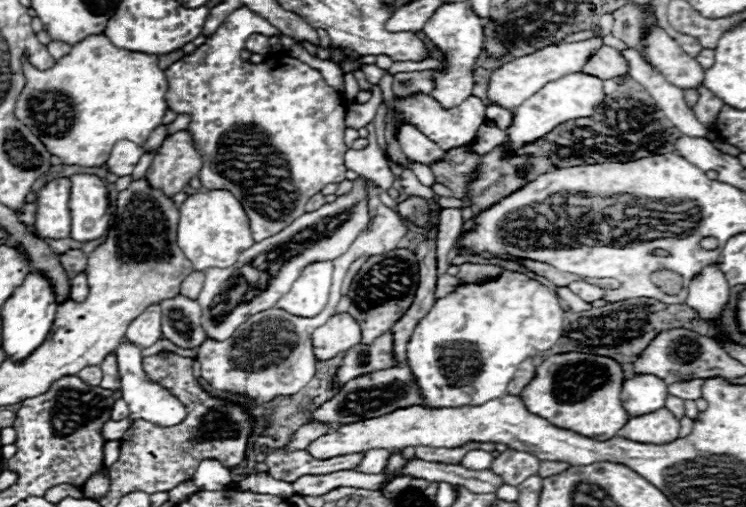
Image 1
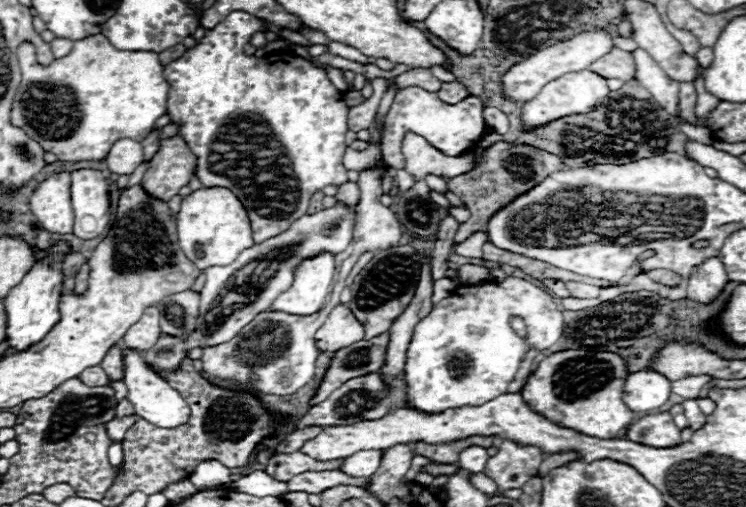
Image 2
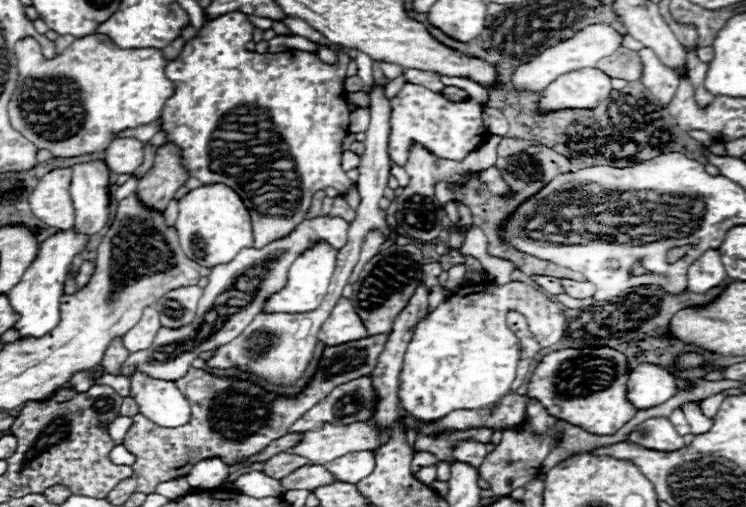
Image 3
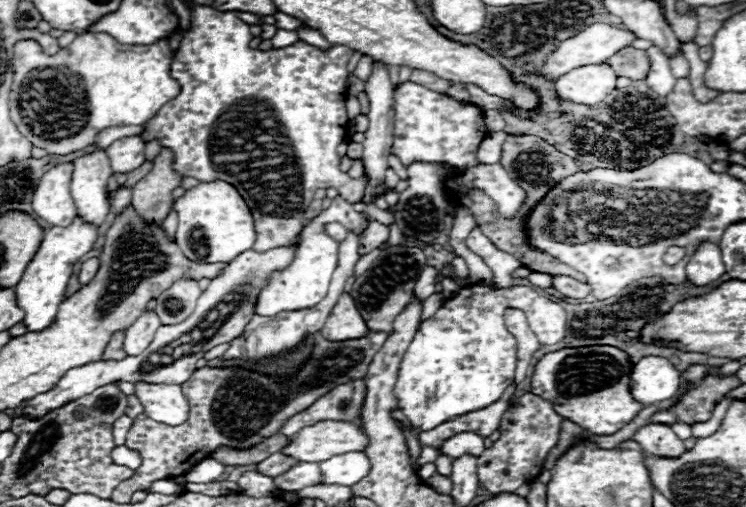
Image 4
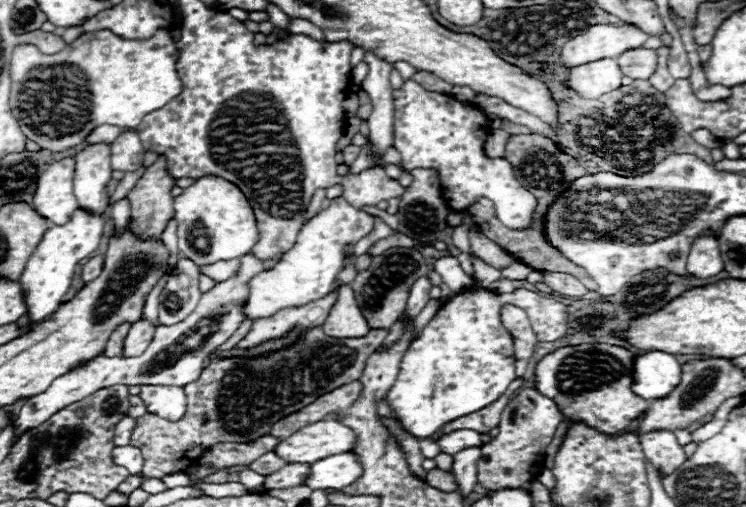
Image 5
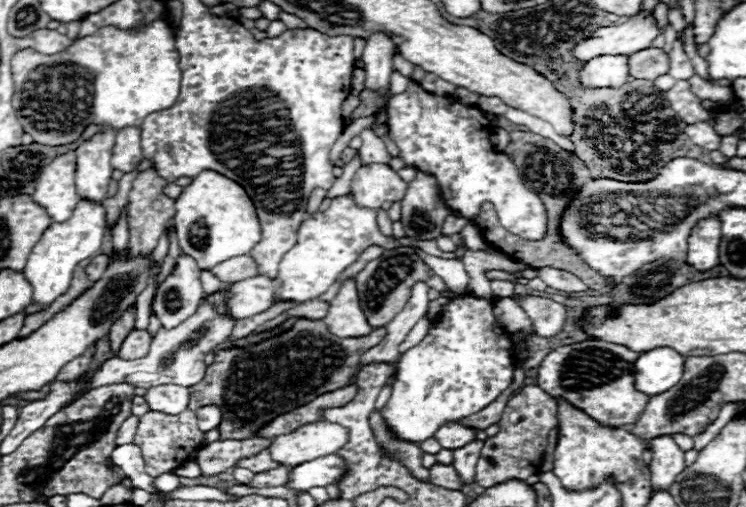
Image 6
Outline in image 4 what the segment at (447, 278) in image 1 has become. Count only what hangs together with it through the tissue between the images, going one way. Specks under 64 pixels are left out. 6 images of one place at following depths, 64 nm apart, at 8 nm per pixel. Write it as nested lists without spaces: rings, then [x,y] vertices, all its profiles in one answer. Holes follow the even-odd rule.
[[[436,292],[432,294],[426,302],[424,302],[424,310],[422,310],[422,320],[428,320],[430,316],[434,316],[434,312],[444,304],[444,294]]]

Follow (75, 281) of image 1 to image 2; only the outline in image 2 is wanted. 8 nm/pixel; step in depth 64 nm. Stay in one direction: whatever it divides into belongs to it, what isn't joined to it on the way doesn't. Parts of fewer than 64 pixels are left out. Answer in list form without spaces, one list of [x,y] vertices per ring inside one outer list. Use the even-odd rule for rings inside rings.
[[[84,264],[84,268],[80,268],[80,272],[76,274],[76,286],[72,290],[72,294],[84,294],[88,288],[88,264]]]

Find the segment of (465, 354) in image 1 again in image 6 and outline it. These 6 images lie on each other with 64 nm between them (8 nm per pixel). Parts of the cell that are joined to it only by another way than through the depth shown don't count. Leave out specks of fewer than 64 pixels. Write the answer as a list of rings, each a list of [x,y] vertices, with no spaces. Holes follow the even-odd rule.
[[[472,294],[450,300],[444,314],[430,324],[426,338],[400,356],[392,394],[382,410],[382,418],[400,438],[410,442],[422,442],[426,438],[432,438],[440,424],[456,422],[460,418],[480,412],[510,386],[514,378],[514,350],[508,332],[496,322],[496,316],[492,312],[494,300],[496,298],[488,300]],[[510,296],[516,304],[524,308],[524,312],[530,316],[534,332],[542,338],[552,338],[560,330],[564,330],[566,324],[566,306],[540,296]]]

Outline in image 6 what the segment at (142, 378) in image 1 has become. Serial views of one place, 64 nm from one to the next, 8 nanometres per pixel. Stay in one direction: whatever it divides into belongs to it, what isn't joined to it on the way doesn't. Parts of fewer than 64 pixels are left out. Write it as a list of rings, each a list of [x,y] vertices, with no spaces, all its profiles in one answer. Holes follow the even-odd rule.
[[[166,384],[166,386],[152,386],[146,390],[144,400],[148,402],[148,408],[154,412],[164,412],[164,414],[180,414],[188,408],[190,394],[188,388],[176,386],[176,384]]]

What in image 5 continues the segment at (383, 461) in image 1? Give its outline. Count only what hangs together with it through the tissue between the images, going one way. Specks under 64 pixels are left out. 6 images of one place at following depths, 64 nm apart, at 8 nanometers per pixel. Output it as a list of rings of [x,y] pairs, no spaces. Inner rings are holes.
[[[352,452],[328,456],[312,464],[312,476],[306,480],[306,486],[316,488],[344,488],[354,484],[362,476],[362,464]]]

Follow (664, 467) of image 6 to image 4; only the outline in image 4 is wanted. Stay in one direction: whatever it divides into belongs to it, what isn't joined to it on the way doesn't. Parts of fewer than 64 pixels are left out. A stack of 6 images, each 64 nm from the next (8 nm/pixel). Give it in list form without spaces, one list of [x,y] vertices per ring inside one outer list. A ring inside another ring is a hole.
[[[646,424],[636,430],[632,440],[636,440],[646,454],[680,456],[684,452],[684,442],[668,424]]]

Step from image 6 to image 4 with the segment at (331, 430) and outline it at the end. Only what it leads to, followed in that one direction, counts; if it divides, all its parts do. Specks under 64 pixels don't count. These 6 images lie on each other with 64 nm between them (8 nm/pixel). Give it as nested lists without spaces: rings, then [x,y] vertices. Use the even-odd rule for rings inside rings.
[[[324,420],[302,428],[282,452],[300,462],[324,462],[344,452],[360,452],[368,444],[370,440],[358,424]]]

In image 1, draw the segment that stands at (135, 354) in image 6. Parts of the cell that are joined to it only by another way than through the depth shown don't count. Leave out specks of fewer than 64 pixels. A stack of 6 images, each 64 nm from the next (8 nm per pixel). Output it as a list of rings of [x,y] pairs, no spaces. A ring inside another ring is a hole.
[[[152,304],[136,320],[132,320],[132,324],[128,326],[128,332],[126,332],[126,340],[140,348],[152,346],[156,340],[162,338],[160,322],[162,322],[160,304]]]

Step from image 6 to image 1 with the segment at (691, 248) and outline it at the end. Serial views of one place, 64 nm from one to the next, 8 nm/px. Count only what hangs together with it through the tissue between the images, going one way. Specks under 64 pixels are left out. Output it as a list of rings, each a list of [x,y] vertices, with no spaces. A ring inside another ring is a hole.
[[[716,264],[692,278],[686,304],[704,320],[718,320],[730,300],[730,288]]]

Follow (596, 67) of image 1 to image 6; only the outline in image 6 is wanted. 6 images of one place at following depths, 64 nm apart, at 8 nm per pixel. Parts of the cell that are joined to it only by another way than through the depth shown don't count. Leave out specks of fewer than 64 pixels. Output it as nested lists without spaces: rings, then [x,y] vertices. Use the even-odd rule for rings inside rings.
[[[646,48],[628,56],[628,68],[632,78],[654,80],[660,74],[668,72],[670,62],[668,62],[668,54],[664,54],[660,48]]]

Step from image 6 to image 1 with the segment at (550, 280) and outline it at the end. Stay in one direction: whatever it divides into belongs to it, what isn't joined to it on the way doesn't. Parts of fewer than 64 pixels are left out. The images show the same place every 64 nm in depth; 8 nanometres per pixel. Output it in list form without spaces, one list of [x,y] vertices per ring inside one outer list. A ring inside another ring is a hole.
[[[572,282],[568,288],[574,294],[578,294],[582,300],[586,300],[586,302],[594,302],[594,300],[602,300],[604,298],[604,290],[594,286],[594,284],[588,284],[588,282]]]

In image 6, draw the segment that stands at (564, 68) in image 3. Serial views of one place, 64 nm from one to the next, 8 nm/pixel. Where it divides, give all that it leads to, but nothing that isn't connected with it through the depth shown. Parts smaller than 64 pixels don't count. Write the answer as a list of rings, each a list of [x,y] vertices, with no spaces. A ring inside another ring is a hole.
[[[646,16],[628,18],[618,26],[600,26],[586,40],[580,40],[572,56],[580,62],[588,62],[594,56],[604,54],[632,54],[642,48],[650,48],[650,42],[658,36],[658,26]]]

